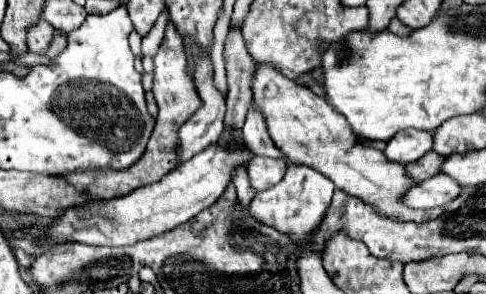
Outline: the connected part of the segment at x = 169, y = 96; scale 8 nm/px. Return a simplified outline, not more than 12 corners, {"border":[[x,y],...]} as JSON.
{"border":[[169,23],[155,55],[159,107],[147,153],[127,171],[63,175],[93,199],[157,183],[179,165],[179,127],[201,107]]}

